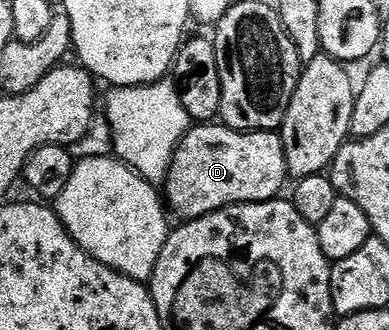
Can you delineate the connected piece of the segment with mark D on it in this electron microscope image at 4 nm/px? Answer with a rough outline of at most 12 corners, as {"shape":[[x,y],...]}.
{"shape":[[191,127],[164,200],[185,222],[273,200],[288,184],[277,131]]}

